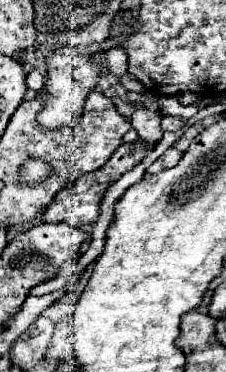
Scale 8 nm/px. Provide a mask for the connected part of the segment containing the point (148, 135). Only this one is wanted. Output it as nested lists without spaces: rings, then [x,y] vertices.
[[[144,106],[136,108],[136,112],[130,118],[134,130],[138,132],[138,140],[144,144],[156,144],[162,138],[160,120],[162,120],[160,112],[144,108]]]

